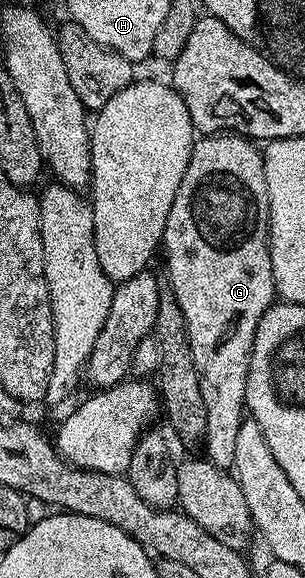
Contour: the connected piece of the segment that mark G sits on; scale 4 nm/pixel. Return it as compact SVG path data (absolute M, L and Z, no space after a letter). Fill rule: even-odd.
M226 131L201 135L194 140L191 159L187 163L187 171L183 171L183 183L179 183L179 191L175 191L175 199L171 203L171 212L167 214L167 227L163 238L163 257L164 253L165 269L169 272L170 286L168 285L168 288L179 303L179 311L183 311L183 319L189 332L191 355L195 355L195 371L199 371L199 387L203 391L203 403L207 407L207 431L203 442L204 456L215 467L229 471L232 470L235 463L235 439L239 436L239 427L247 413L245 407L247 371L251 363L251 347L255 343L255 331L259 327L259 319L263 319L263 315L275 301L271 255L269 254L269 200L267 199L265 159L262 150L250 138L243 137L239 133Z

